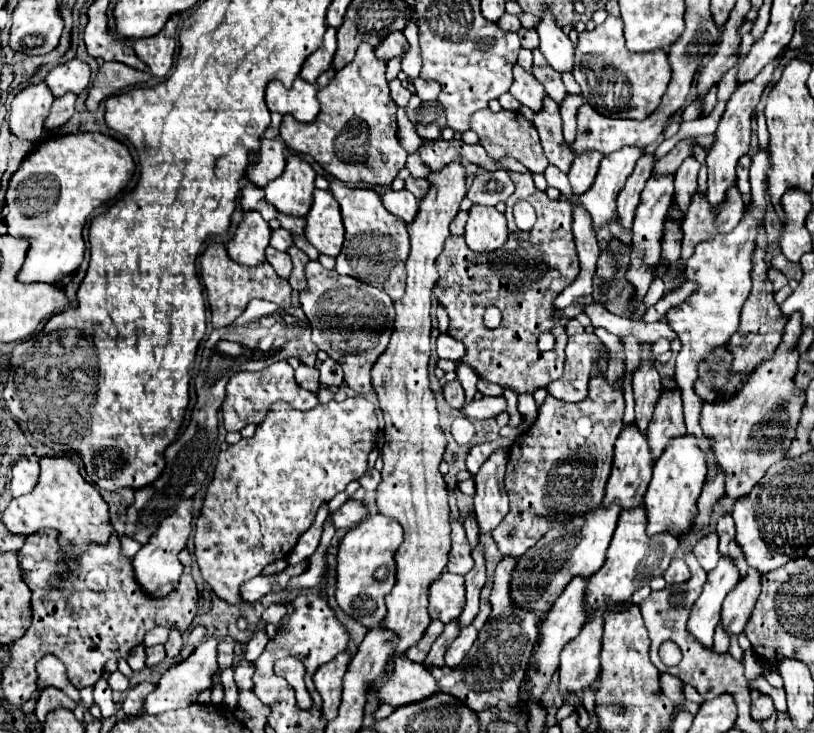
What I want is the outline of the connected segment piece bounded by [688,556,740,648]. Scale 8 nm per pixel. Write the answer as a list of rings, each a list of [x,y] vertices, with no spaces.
[[[722,556],[718,566],[708,572],[708,580],[704,584],[700,598],[692,608],[692,616],[688,622],[688,630],[706,648],[712,648],[714,628],[720,622],[720,606],[726,594],[738,584],[738,580],[740,580],[740,572],[736,570],[732,558]]]

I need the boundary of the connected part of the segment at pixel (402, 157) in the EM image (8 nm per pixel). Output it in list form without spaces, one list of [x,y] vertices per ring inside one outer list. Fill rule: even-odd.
[[[362,42],[356,56],[332,82],[318,92],[320,114],[314,122],[296,122],[284,114],[280,138],[300,154],[312,156],[328,174],[342,182],[390,184],[404,168],[408,152],[396,138],[396,104],[390,98],[386,80],[386,62],[376,58],[374,48]]]

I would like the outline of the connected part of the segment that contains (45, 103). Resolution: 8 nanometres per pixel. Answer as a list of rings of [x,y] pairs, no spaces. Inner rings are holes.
[[[46,82],[30,84],[12,98],[10,108],[10,130],[28,140],[38,140],[44,132],[44,118],[48,116],[52,94]]]

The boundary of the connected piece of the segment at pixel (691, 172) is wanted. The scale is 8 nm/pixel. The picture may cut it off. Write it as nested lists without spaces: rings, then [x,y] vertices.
[[[692,156],[692,158],[686,158],[674,174],[674,186],[676,186],[674,188],[674,202],[678,204],[678,208],[682,212],[686,212],[686,208],[690,204],[690,196],[694,194],[694,190],[698,186],[696,184],[698,170],[700,170],[700,162]]]

